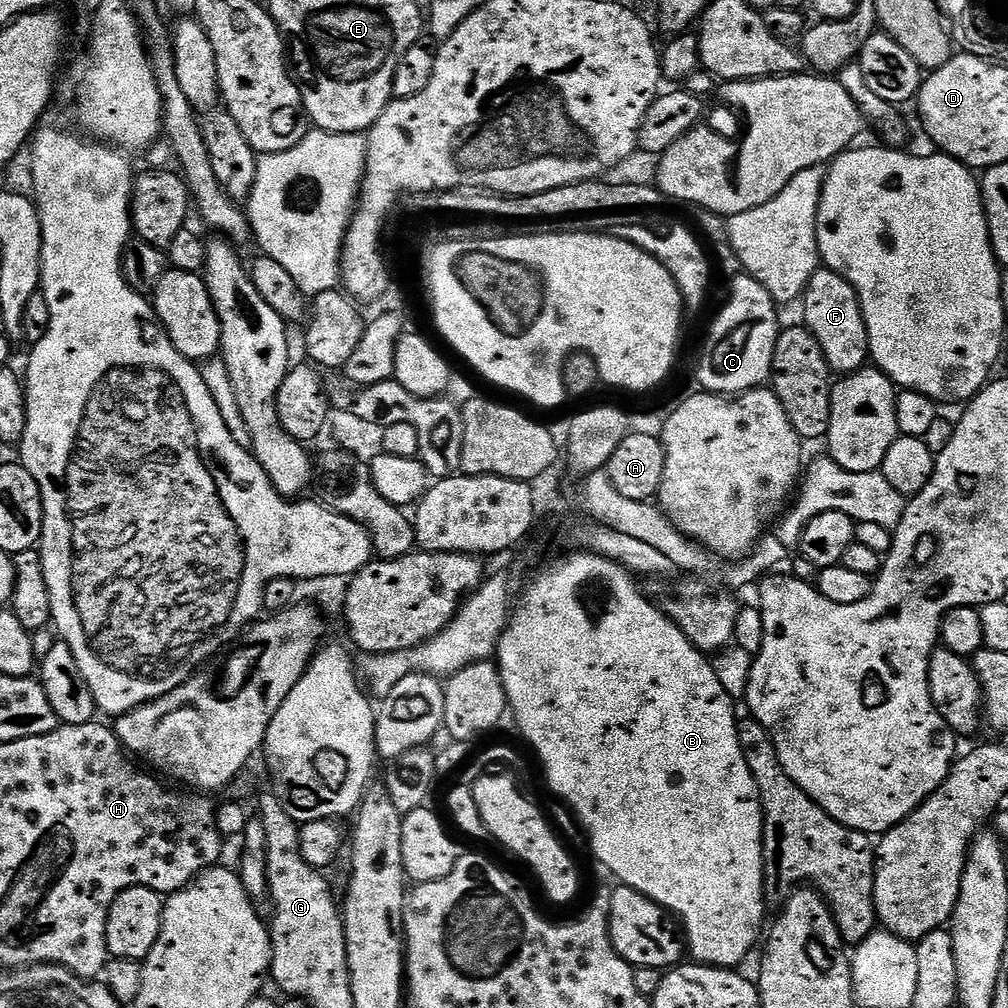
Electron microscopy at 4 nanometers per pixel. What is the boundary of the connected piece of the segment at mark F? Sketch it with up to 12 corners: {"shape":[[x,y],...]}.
{"shape":[[816,269],[804,320],[829,369],[869,363],[868,327],[856,291]]}

